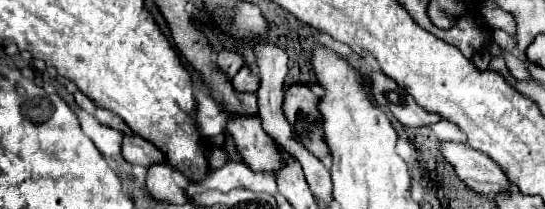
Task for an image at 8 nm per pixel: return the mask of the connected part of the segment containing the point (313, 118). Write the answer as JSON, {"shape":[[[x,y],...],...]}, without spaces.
{"shape":[[[291,85],[285,91],[283,109],[287,121],[291,123],[295,139],[301,141],[319,159],[329,155],[317,113],[317,95],[307,85]]]}

